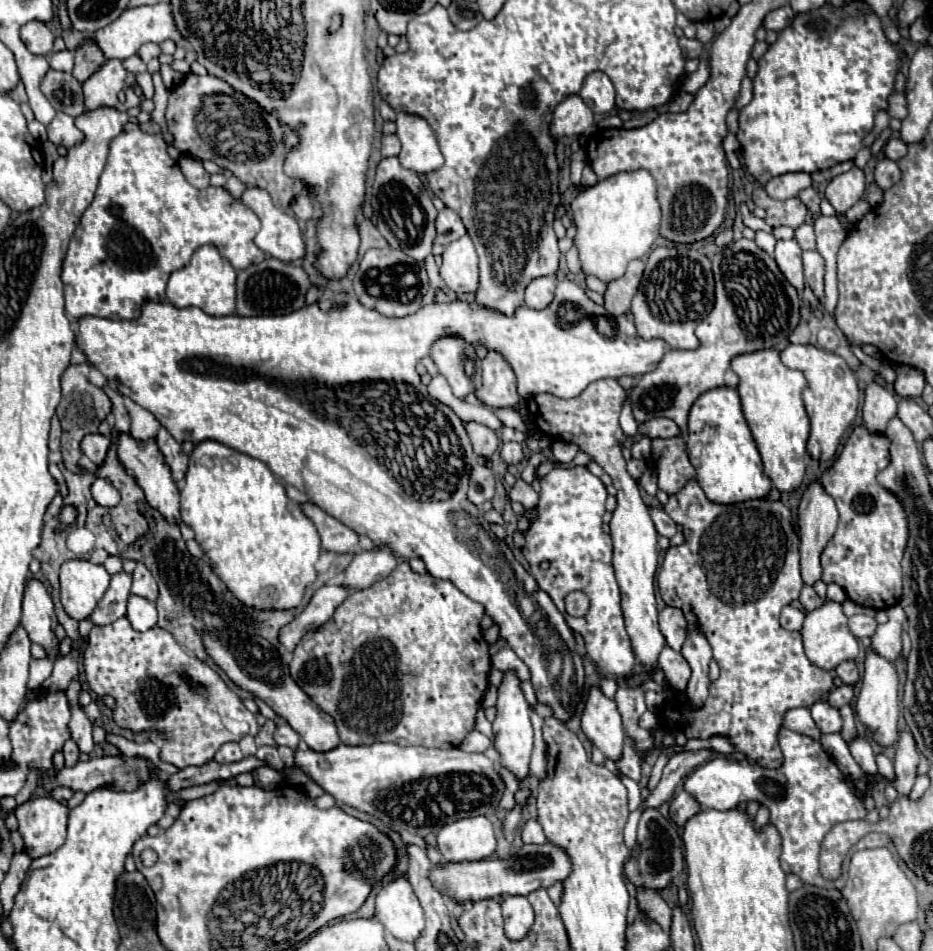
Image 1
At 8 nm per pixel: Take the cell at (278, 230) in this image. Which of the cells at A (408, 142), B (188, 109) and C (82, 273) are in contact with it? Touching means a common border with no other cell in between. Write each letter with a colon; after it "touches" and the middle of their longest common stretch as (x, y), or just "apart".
A: apart
B: touches (269, 196)
C: touches (260, 225)

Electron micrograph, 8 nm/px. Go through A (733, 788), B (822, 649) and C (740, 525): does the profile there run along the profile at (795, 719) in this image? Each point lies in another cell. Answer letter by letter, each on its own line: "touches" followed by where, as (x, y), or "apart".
A: touches (800, 733)
B: apart
C: touches (791, 709)

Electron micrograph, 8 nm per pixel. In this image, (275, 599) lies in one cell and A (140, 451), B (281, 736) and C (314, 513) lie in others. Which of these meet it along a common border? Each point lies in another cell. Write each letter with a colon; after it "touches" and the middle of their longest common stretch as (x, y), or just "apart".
A: touches (179, 506)
B: apart
C: touches (314, 525)

